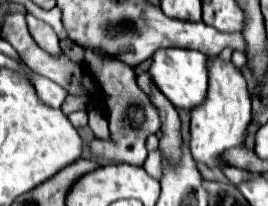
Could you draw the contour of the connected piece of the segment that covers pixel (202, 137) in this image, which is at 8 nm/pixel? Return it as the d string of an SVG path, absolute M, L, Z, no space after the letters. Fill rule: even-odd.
M209 56L209 90L207 100L199 104L199 108L191 110L191 154L197 162L207 166L219 166L219 156L243 144L245 130L251 122L251 96L247 90L247 80L243 78L241 70L233 66L233 62L223 62L217 56Z

